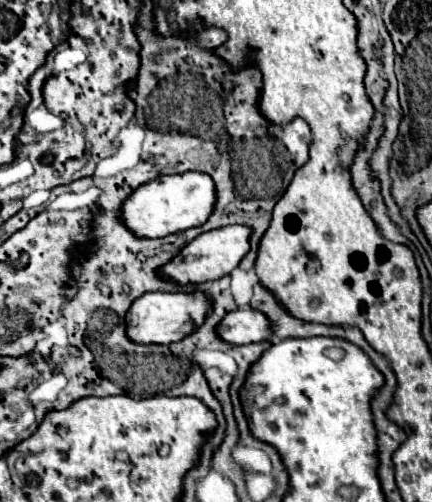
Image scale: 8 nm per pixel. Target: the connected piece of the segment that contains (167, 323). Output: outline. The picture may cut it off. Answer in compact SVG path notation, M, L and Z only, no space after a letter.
M196 291L196 293L146 293L138 297L130 309L126 311L126 337L132 343L142 345L170 345L186 335L190 335L194 329L202 325L202 319L206 317L206 311L210 311L210 299Z

